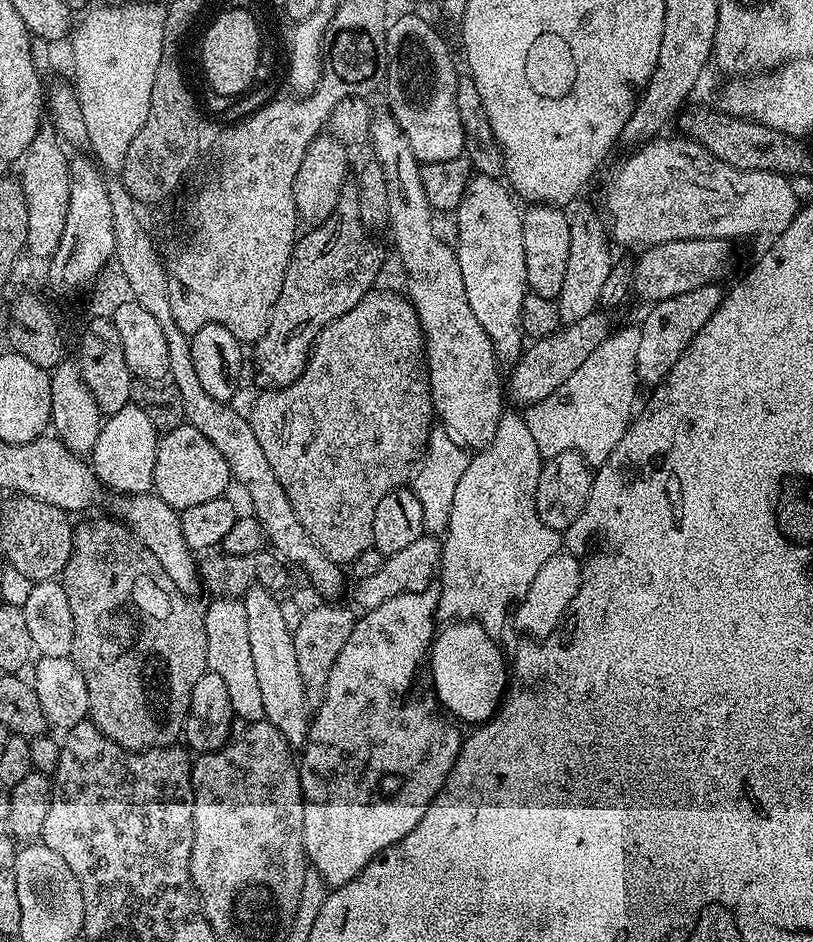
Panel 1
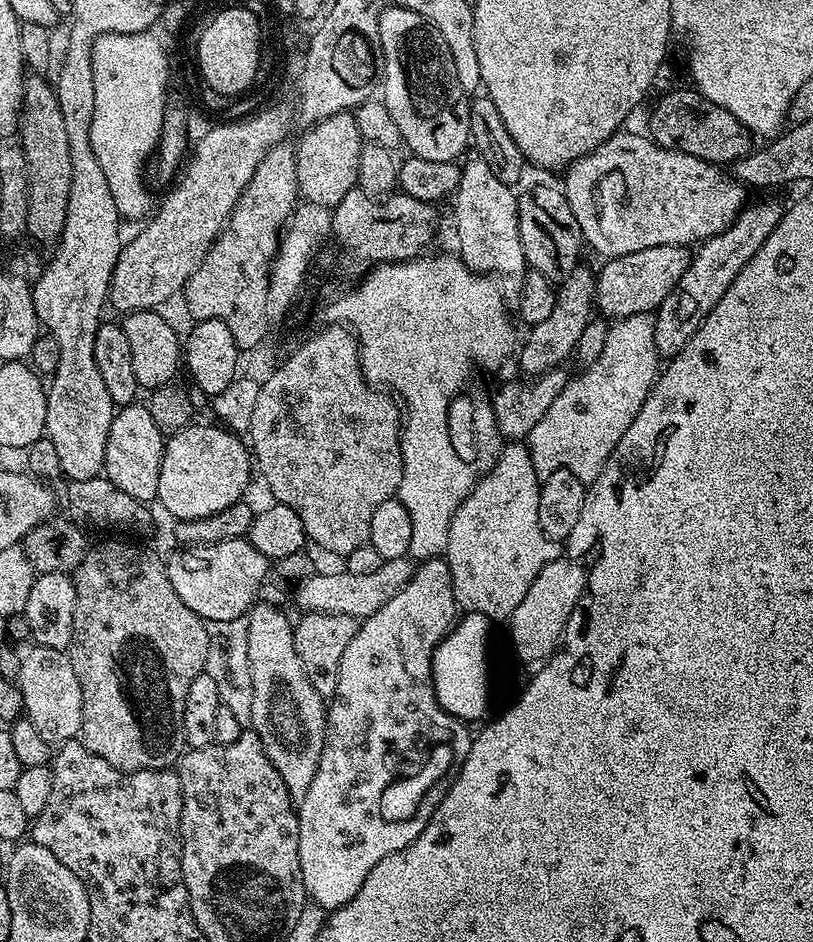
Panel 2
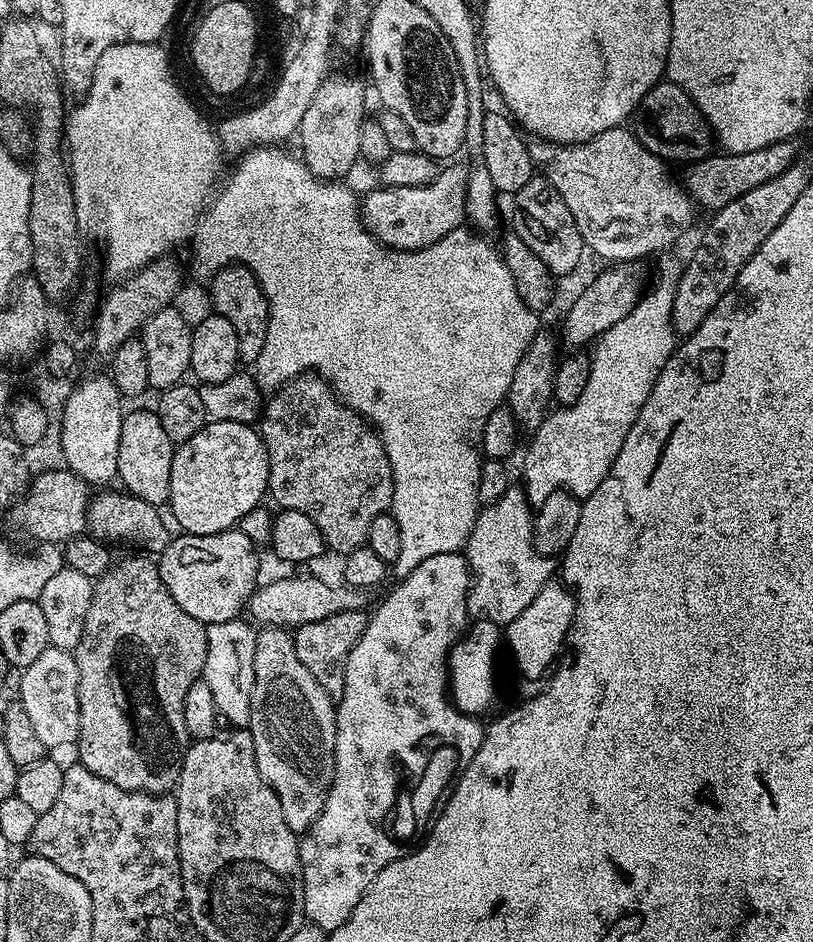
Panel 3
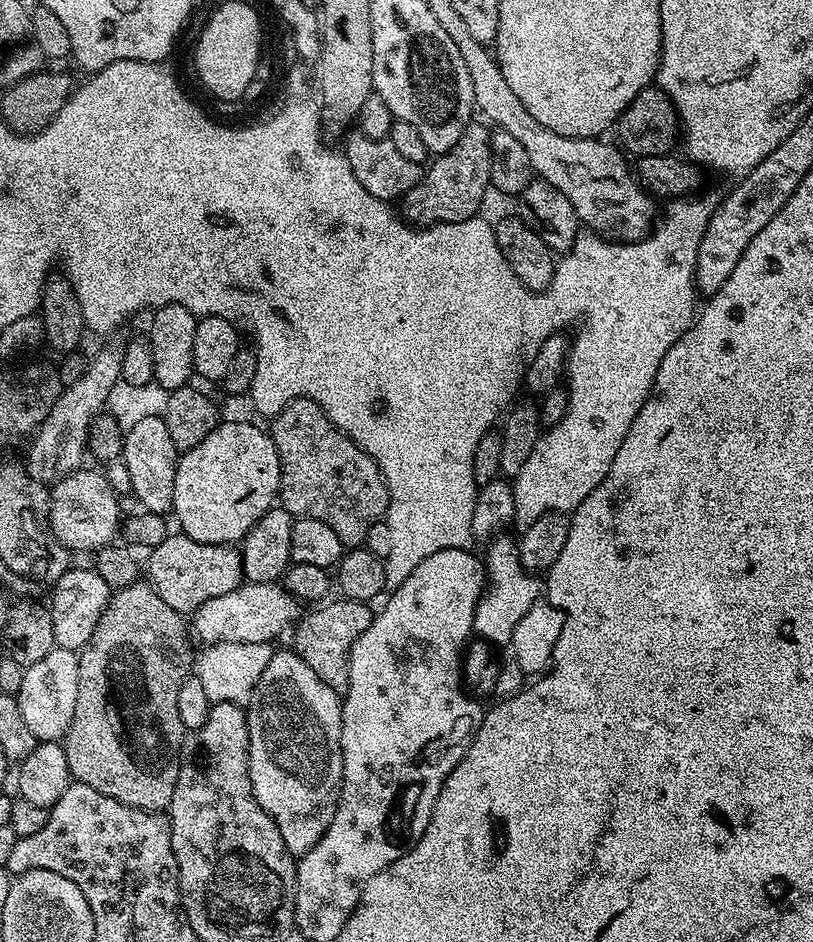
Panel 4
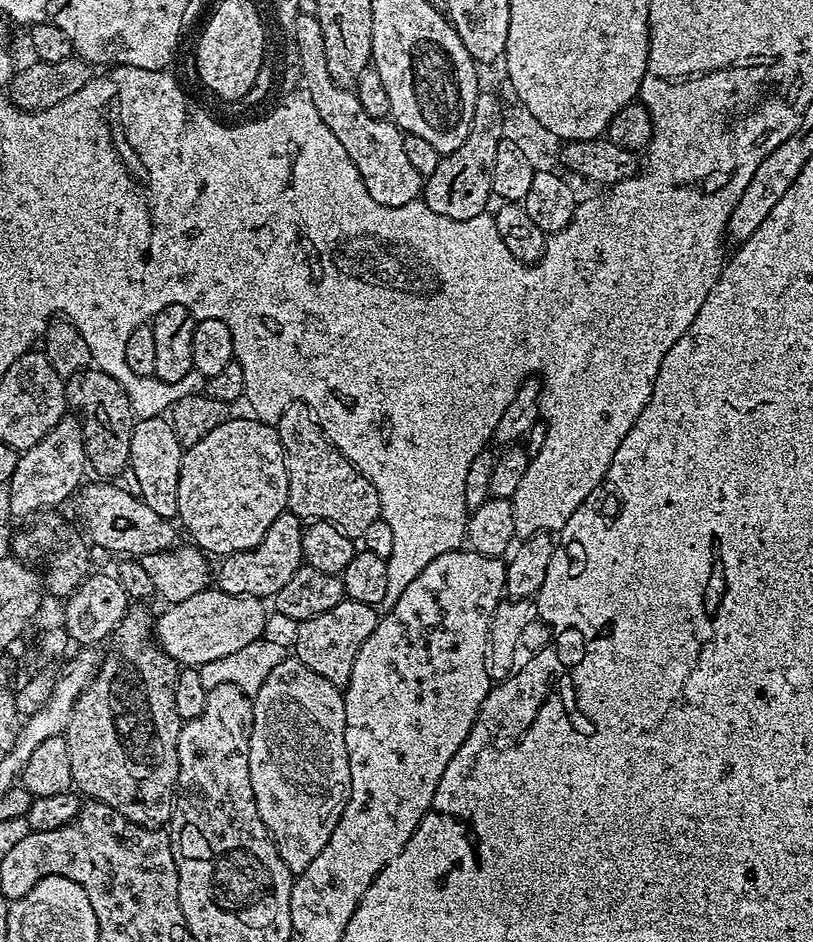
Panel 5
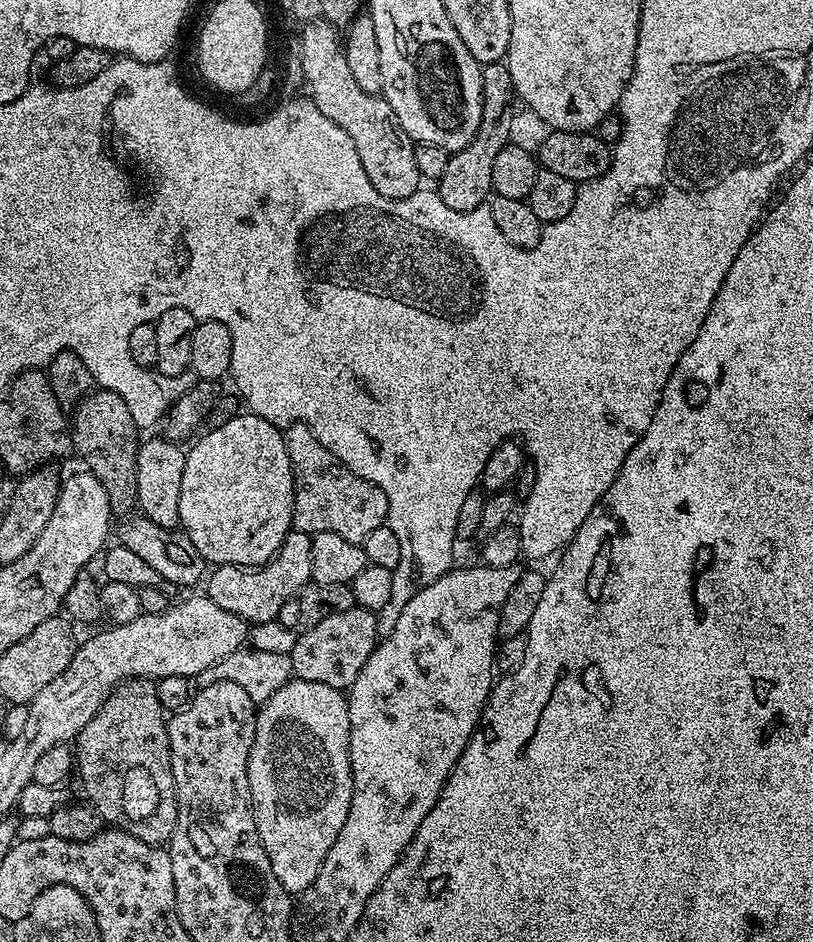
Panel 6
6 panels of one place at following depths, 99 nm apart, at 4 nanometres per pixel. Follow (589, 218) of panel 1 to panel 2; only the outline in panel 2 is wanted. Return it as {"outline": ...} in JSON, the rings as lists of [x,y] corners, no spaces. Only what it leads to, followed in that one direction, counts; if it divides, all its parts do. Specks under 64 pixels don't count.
{"outline":[[[576,267],[566,279],[559,281],[554,311],[544,321],[533,324],[527,329],[528,341],[524,345],[521,343],[518,348],[520,368],[524,371],[521,373],[525,377],[540,376],[543,372],[550,371],[551,368],[563,365],[564,359],[575,350],[576,343],[583,338],[584,331],[588,328],[588,319],[591,318],[592,314],[594,315],[597,275],[593,269],[584,267]]]}

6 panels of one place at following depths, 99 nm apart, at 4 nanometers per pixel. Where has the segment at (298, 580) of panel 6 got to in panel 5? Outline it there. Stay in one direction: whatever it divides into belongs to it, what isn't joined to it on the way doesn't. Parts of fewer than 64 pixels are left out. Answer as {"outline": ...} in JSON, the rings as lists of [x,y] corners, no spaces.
{"outline":[[[285,511],[278,514],[274,526],[266,530],[266,538],[258,542],[245,552],[230,554],[219,561],[220,572],[215,573],[214,584],[220,591],[230,596],[255,596],[257,598],[274,598],[290,578],[294,578],[294,570],[298,570],[304,563],[302,554],[302,534],[305,525],[300,517],[294,513]]]}

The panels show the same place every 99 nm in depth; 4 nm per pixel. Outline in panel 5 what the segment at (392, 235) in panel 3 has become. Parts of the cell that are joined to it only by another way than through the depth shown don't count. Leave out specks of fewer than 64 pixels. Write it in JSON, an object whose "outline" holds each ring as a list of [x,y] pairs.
{"outline":[[[482,90],[476,95],[474,102],[474,118],[470,118],[470,130],[466,134],[466,142],[458,146],[458,150],[441,155],[438,167],[434,174],[427,176],[422,189],[422,199],[434,214],[442,214],[451,220],[465,220],[482,214],[489,207],[488,200],[493,199],[492,195],[492,171],[494,170],[494,157],[498,154],[498,142],[505,139],[504,132],[504,108],[494,93]]]}

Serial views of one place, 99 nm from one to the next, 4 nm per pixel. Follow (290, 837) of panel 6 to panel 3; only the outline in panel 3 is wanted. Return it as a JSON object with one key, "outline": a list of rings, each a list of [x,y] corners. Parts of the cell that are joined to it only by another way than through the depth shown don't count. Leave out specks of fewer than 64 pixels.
{"outline":[[[264,626],[256,633],[254,690],[247,729],[254,738],[258,774],[278,794],[286,826],[303,834],[322,812],[334,778],[336,704],[302,666],[292,637],[283,626]]]}

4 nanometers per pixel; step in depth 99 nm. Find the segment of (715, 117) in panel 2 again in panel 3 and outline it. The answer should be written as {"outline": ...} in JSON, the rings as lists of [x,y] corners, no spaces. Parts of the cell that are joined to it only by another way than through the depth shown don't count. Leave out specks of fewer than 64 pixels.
{"outline":[[[671,82],[655,84],[642,98],[642,102],[634,113],[634,131],[638,142],[650,150],[650,154],[659,156],[665,162],[684,160],[691,162],[709,155],[714,148],[712,127],[704,119],[700,109],[696,107],[686,94],[684,88],[679,88]]]}

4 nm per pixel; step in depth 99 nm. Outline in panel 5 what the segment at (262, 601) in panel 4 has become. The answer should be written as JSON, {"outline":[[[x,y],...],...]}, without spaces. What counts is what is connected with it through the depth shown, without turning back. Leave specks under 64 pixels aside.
{"outline":[[[209,586],[202,594],[186,598],[186,602],[165,607],[165,612],[155,617],[155,643],[180,666],[199,666],[214,662],[214,658],[226,658],[226,654],[235,654],[265,635],[264,608],[260,604],[255,596],[230,596]]]}

